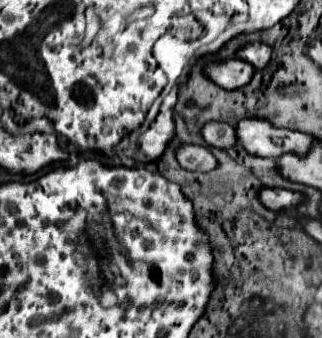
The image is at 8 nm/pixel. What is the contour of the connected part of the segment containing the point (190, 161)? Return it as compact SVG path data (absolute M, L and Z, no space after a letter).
M179 145L175 155L179 165L187 171L211 171L217 167L217 159L203 145Z

